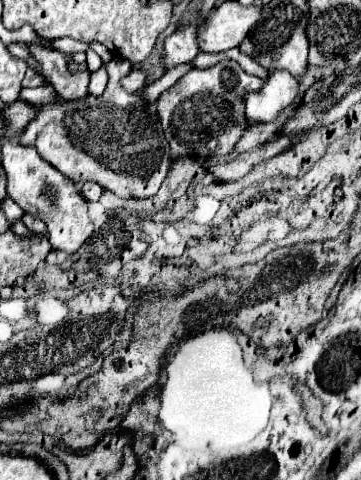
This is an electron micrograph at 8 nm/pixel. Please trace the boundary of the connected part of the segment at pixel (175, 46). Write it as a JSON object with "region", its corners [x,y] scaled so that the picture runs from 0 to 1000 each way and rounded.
{"region":[[[554,38],[548,50],[510,54],[460,79],[454,113],[449,113],[454,146],[532,129],[532,121],[554,108],[548,92],[543,92],[543,67],[548,67],[548,54],[565,50],[565,42],[571,38]]]}

